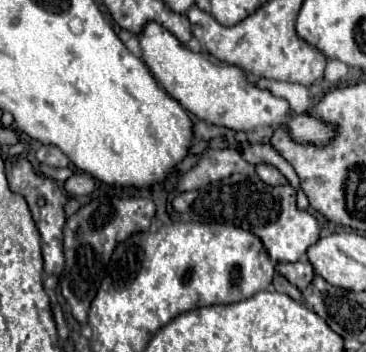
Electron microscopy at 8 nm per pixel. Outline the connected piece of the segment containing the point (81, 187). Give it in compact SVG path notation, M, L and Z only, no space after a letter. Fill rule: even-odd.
M73 173L65 181L65 189L71 195L89 195L95 189L95 183L93 183L93 177L87 173Z

